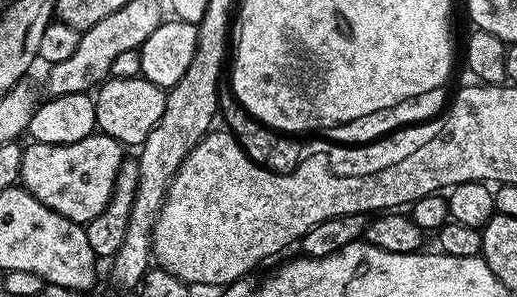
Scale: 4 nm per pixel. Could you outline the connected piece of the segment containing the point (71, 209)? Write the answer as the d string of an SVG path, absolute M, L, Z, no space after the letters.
M95 133L68 145L31 142L22 147L18 178L27 193L48 209L68 217L73 223L90 223L108 205L116 173L124 158L123 144L112 137Z

